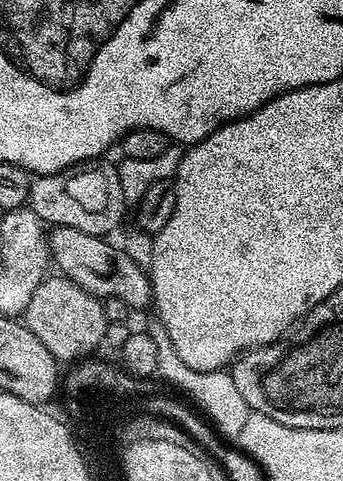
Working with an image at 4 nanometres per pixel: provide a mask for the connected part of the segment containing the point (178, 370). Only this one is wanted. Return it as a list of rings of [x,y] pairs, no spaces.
[[[150,327],[148,333],[155,342],[155,355],[157,357],[156,375],[158,377],[162,376],[171,387],[178,388],[181,392],[186,392],[194,400],[192,403],[203,413],[204,419],[222,437],[236,438],[239,430],[243,430],[243,425],[247,423],[251,410],[247,406],[247,402],[243,402],[243,394],[239,394],[239,389],[235,387],[232,375],[225,370],[220,372],[191,370],[187,366],[187,362],[183,362],[183,358],[179,358],[179,354],[175,354],[175,350],[171,346],[171,338],[166,336],[160,327]]]

